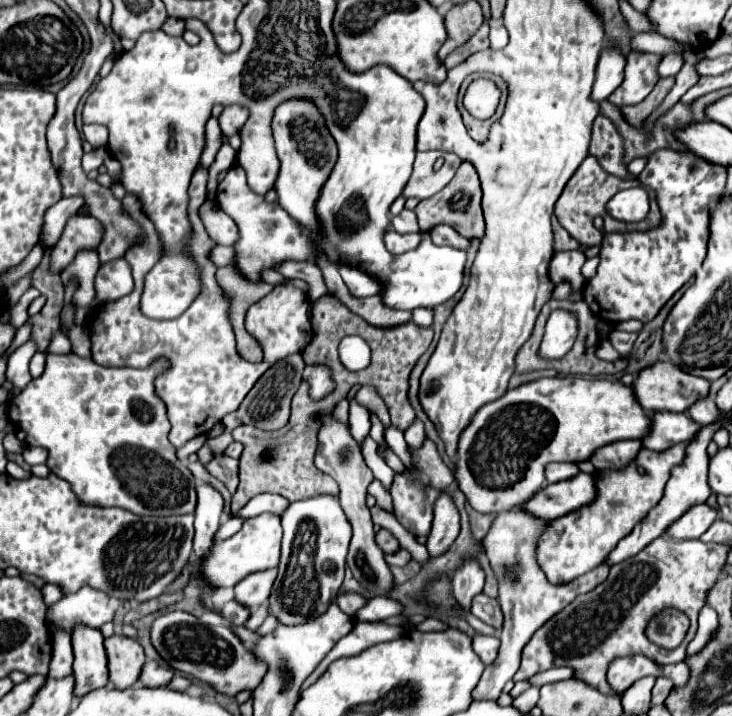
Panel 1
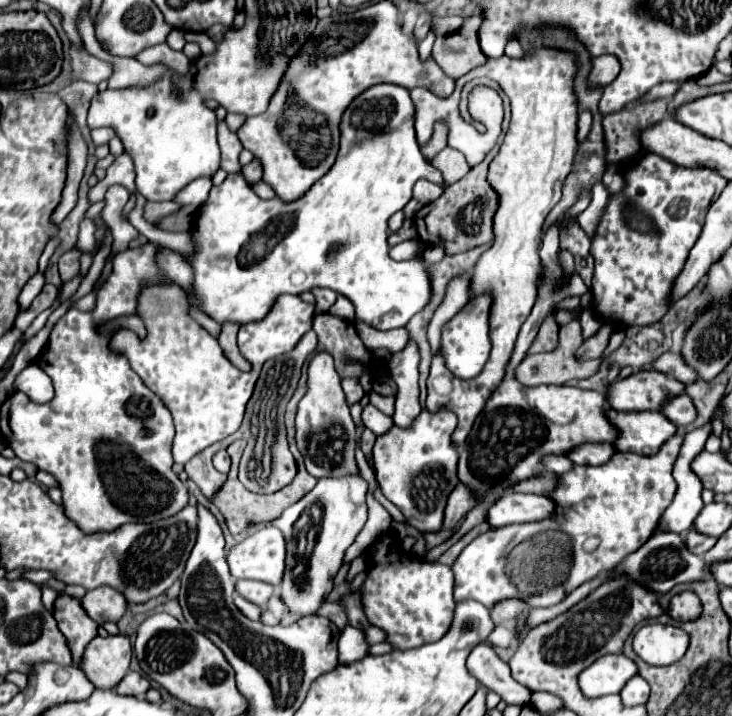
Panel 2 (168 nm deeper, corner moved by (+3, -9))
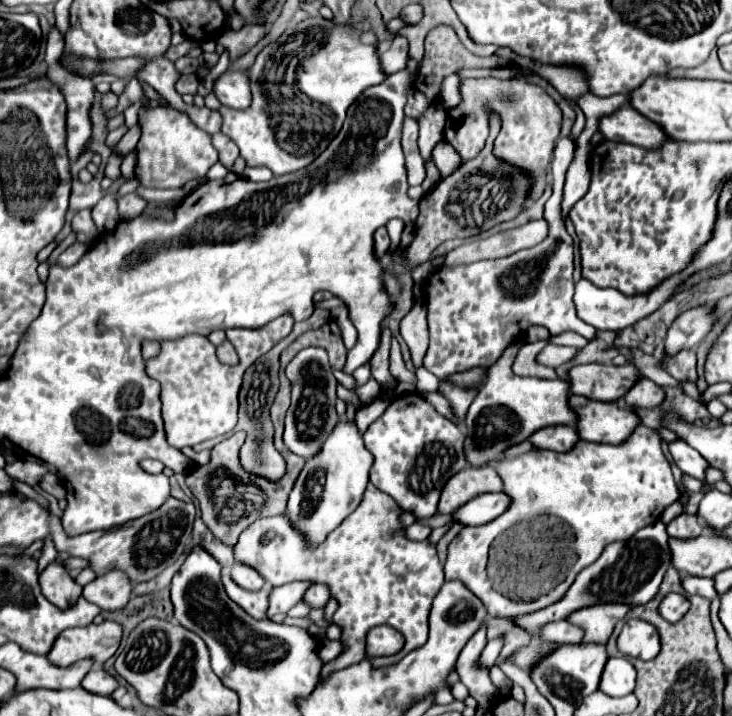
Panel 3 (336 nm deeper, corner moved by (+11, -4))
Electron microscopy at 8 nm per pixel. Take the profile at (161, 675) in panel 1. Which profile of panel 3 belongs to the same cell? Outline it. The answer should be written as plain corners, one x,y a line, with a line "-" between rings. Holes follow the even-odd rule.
95,666
81,682
81,686
85,690
89,690
91,694
99,694
99,696
109,696
115,688
117,688
117,680
113,676
109,676
103,668

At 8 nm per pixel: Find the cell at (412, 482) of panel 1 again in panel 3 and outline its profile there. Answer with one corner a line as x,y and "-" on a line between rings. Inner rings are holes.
405,392
395,396
385,408
385,412
367,428
363,438
365,438
365,446
369,446
369,452
373,452
375,456
371,468
373,486
389,494
405,512
411,512
417,518
429,518
437,512
437,500
441,488
453,474
457,474
467,466
465,452
463,452
463,440
465,440
463,432
445,416
441,416
433,408
433,404
429,404
419,392

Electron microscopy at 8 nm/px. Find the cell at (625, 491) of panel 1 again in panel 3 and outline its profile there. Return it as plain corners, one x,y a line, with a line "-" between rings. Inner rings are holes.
637,426
629,440
617,446
579,440
569,452
529,450
517,458
493,460
489,466
501,476
501,492
509,496
511,508
507,508
493,522
483,526
465,526
459,532
459,536
449,544
445,580
465,582
465,586
485,604
487,612
499,618
529,614
561,600
575,576
593,564
607,544
615,540
627,540
643,526
657,522
663,510
681,496
673,480
671,466
661,450
661,438
647,426
-
575,504
579,504
577,510
573,508

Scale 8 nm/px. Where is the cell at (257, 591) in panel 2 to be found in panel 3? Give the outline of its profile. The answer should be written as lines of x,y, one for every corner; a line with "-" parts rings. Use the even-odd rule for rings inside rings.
241,562
231,566
231,578
245,590
261,590
265,586
265,578
255,568

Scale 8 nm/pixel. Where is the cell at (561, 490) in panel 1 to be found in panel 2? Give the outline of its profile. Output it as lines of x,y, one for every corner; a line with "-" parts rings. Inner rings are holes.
507,493
501,497
487,513
487,523
491,527
505,527
513,523
533,523
549,519
557,509
551,497

